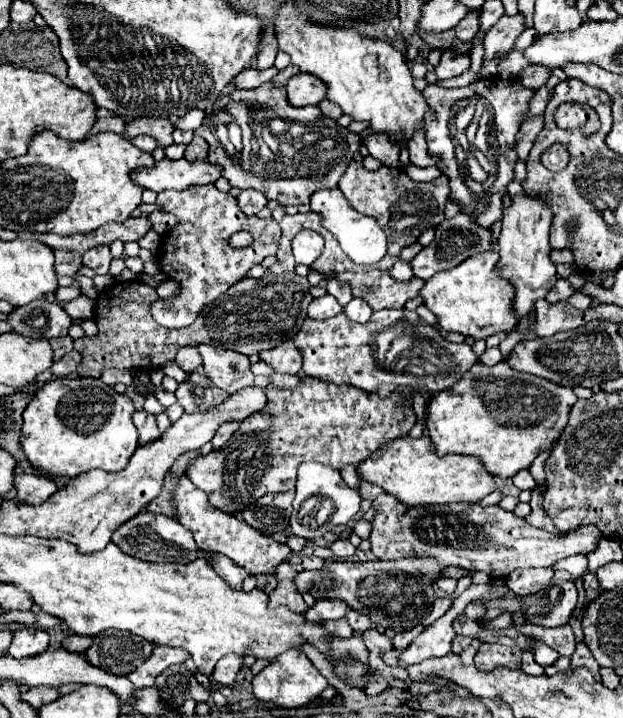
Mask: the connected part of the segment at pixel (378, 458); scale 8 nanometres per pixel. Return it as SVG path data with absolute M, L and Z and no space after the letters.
M422 435L420 439L400 437L390 443L384 443L368 459L356 465L360 479L380 485L386 493L396 495L402 505L408 507L428 507L428 505L446 505L454 501L476 503L488 493L496 491L494 477L482 467L480 459L468 455L436 455L432 441Z

